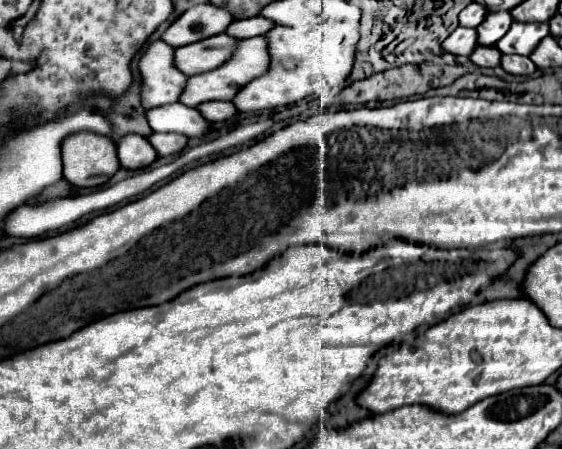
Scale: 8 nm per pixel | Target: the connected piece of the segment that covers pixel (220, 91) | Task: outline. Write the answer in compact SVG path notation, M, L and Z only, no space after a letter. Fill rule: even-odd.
M257 36L257 38L247 38L247 40L239 40L239 46L235 48L235 54L219 68L215 68L213 72L205 72L205 74L197 74L191 76L187 80L187 86L181 94L181 102L185 106L197 108L203 102L211 102L211 100L233 100L235 94L247 86L251 80L263 76L271 66L271 56L269 56L269 46L267 46L267 38L265 36Z

